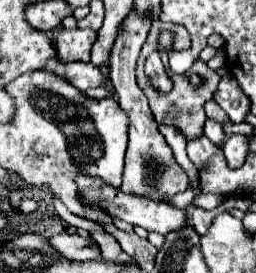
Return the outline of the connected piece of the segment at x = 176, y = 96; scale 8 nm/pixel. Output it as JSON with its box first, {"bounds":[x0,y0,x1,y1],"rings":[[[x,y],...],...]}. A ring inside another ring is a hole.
{"bounds":[137,20,221,140],"rings":[[[155,20],[151,26],[151,30],[149,30],[149,36],[147,36],[145,44],[143,44],[139,62],[137,62],[137,84],[139,84],[139,88],[147,94],[147,98],[151,100],[151,110],[153,110],[155,120],[157,120],[157,122],[163,122],[163,124],[169,124],[169,126],[171,126],[171,124],[177,126],[177,128],[187,136],[187,140],[193,140],[193,138],[203,136],[203,124],[205,124],[205,120],[207,120],[205,110],[203,110],[203,104],[213,98],[213,92],[217,90],[217,84],[219,84],[221,78],[219,78],[219,74],[217,74],[215,70],[211,70],[203,60],[195,60],[195,64],[191,66],[191,70],[187,70],[185,74],[173,74],[173,70],[169,68],[169,62],[167,62],[167,52],[165,52],[165,50],[159,50],[159,34],[161,34],[163,30],[171,30],[171,32],[175,34],[173,44],[171,44],[171,50],[185,50],[185,48],[191,48],[191,38],[189,38],[189,34],[187,34],[187,30],[185,30],[183,26],[179,26],[179,24],[167,24],[167,22]],[[155,50],[159,52],[159,56],[161,56],[161,60],[163,60],[163,64],[165,64],[165,70],[167,70],[167,74],[169,74],[169,78],[171,78],[171,82],[173,82],[173,90],[171,90],[169,94],[157,92],[157,90],[151,86],[151,82],[147,80],[145,70],[143,70],[147,56],[149,56],[151,52],[155,52]],[[191,74],[201,74],[203,84],[201,84],[199,88],[193,88],[193,86],[189,84],[189,76],[191,76]]]}

